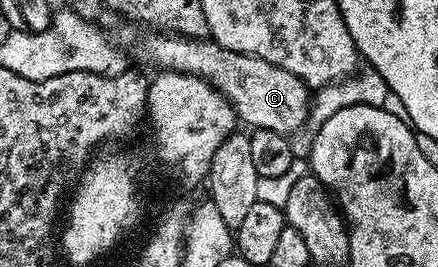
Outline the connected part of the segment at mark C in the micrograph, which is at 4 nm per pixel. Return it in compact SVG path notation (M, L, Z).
M154 31L142 41L142 49L146 57L155 65L155 70L171 73L186 73L189 77L202 77L213 89L218 90L234 107L235 118L251 130L267 129L277 133L294 135L299 132L309 113L311 90L292 71L284 71L284 67L276 67L256 55L244 55L240 51L228 51L220 47L212 39L197 37L180 37L173 33Z

